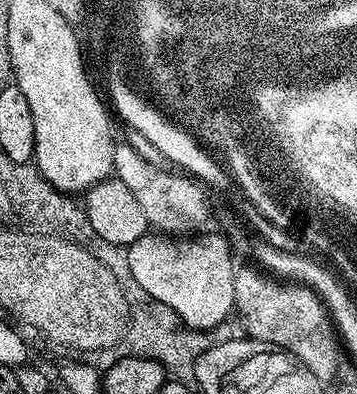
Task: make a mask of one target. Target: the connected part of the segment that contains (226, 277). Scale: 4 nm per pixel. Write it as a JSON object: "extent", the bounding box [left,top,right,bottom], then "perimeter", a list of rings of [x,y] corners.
{"extent":[125,233,235,333],"perimeter":[[[146,233],[139,237],[139,241],[129,244],[125,259],[129,262],[128,278],[134,279],[137,287],[147,289],[155,301],[170,307],[186,327],[209,333],[234,314],[235,262],[234,252],[225,236],[221,233],[205,234],[170,237],[165,233]]]}

